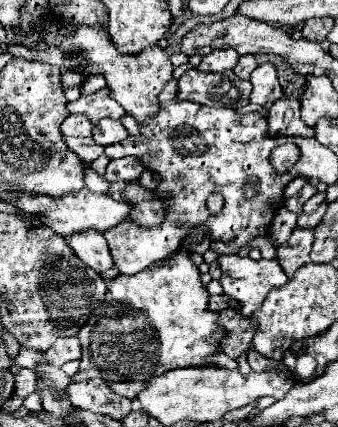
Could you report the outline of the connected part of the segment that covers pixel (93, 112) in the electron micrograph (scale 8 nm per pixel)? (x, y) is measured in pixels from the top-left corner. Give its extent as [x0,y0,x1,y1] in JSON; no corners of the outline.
[66,88,126,126]

